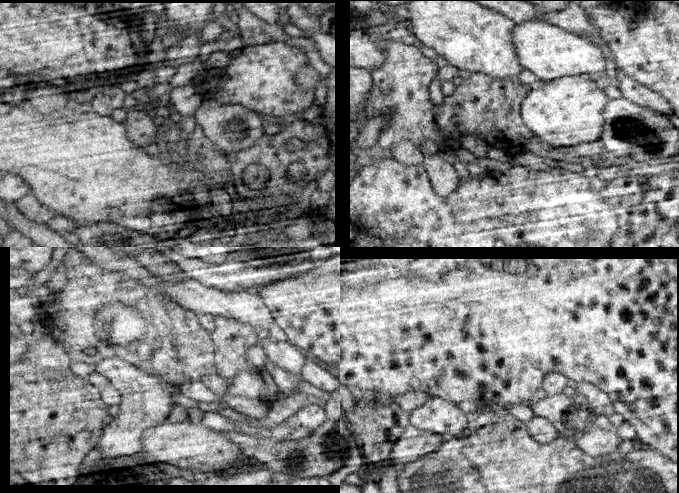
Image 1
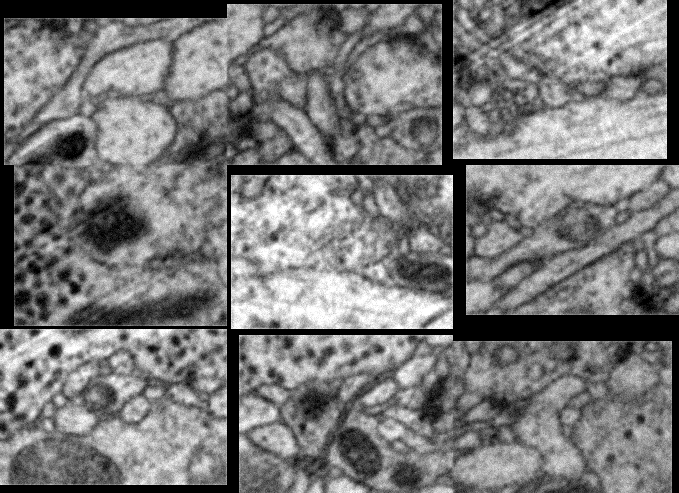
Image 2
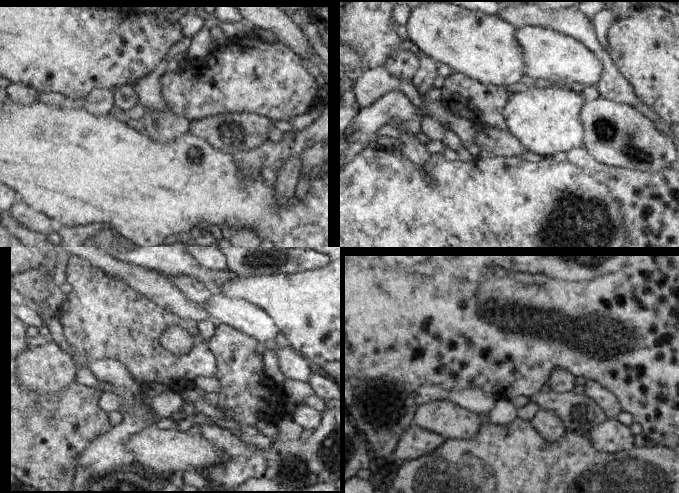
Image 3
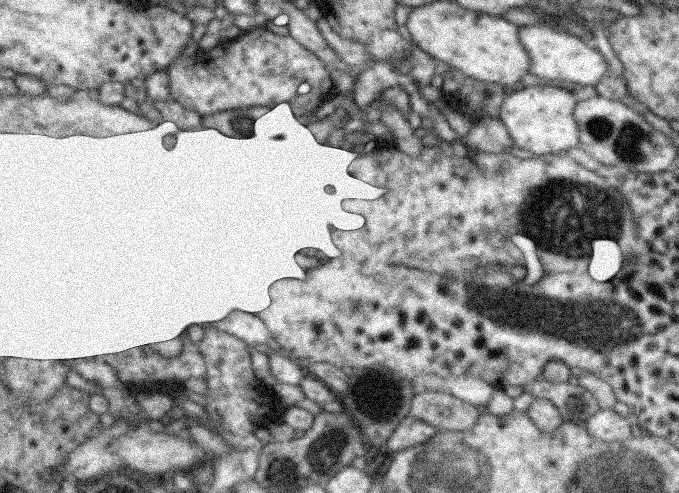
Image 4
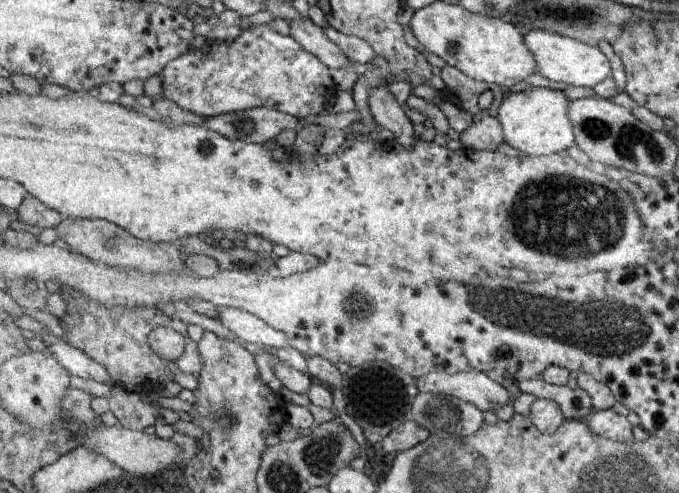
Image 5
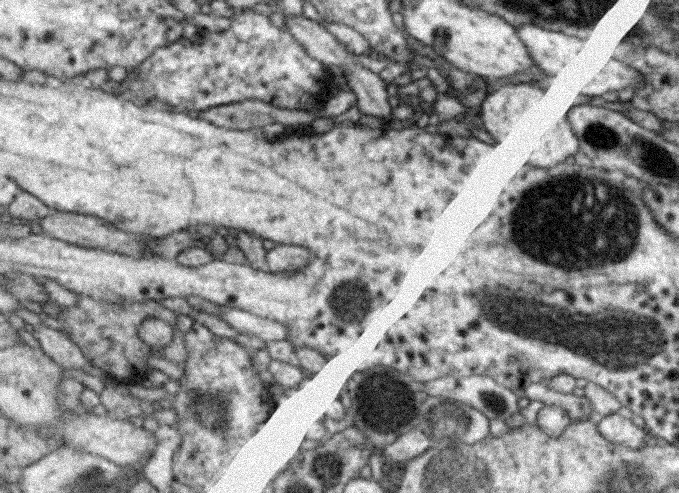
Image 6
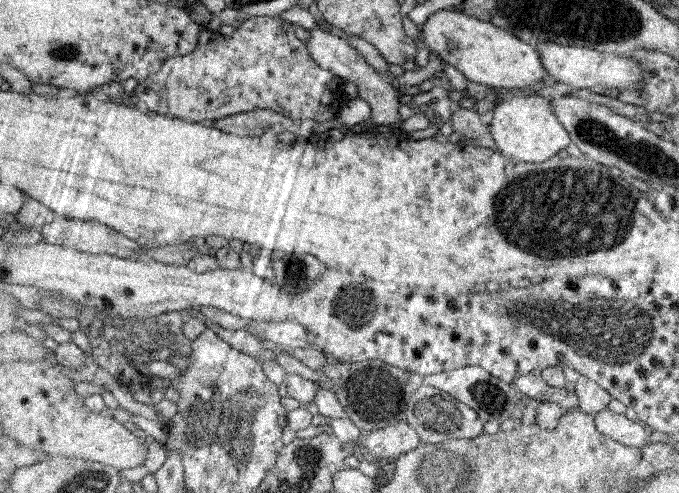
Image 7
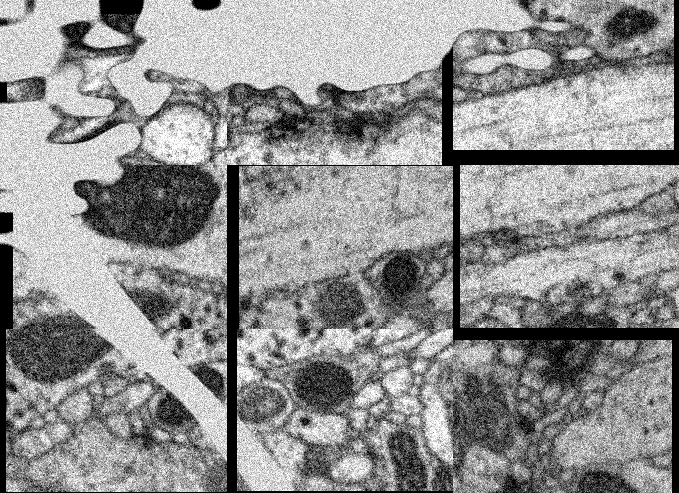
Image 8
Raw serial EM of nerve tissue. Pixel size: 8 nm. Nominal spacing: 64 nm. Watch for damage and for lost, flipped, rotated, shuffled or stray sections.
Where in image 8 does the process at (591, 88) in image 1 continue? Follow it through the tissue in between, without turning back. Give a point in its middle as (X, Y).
(181, 135)

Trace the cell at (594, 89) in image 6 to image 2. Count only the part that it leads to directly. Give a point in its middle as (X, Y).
(139, 70)

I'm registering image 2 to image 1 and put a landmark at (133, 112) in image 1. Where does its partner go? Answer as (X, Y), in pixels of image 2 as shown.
(527, 104)

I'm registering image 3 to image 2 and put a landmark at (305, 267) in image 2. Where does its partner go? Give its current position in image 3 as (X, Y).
(382, 266)

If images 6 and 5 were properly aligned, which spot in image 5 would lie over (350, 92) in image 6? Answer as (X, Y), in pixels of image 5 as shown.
(362, 102)

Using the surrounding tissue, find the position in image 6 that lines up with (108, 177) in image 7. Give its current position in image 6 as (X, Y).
(100, 170)

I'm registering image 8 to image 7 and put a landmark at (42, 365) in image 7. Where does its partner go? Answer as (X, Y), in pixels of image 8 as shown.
(650, 360)

